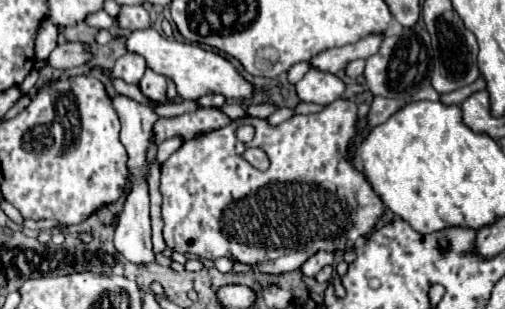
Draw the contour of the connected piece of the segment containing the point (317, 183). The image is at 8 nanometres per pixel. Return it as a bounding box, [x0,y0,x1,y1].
[160,100,382,274]

